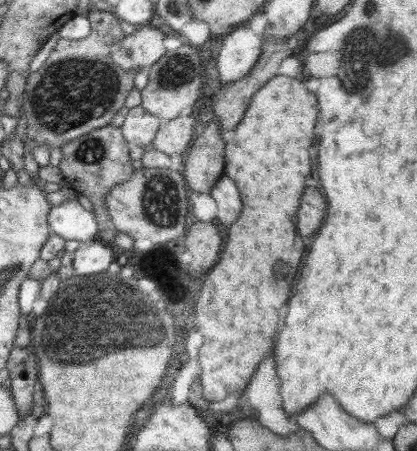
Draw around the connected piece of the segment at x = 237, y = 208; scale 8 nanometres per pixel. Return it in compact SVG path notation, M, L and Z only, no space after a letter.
M222 175L209 192L217 204L218 222L230 226L242 212L240 192L229 176Z

